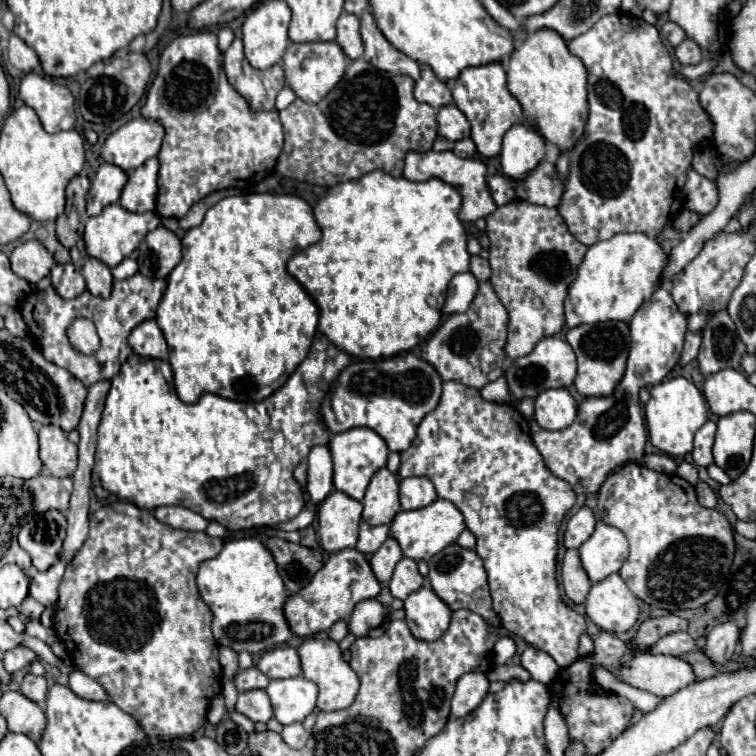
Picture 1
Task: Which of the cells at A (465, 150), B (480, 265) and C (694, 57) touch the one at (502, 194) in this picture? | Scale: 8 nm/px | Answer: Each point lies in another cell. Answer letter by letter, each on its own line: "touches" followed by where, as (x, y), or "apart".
A: apart
B: apart
C: apart

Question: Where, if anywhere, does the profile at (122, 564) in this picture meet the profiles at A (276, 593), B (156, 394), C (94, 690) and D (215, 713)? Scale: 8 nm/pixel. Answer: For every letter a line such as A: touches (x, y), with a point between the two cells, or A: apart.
A: touches (203, 600)
B: touches (134, 504)
C: touches (95, 681)
D: touches (208, 707)

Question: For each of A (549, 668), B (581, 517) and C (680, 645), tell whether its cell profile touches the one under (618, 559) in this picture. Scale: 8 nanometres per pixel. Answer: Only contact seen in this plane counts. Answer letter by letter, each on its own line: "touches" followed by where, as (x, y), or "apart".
A: apart
B: touches (590, 535)
C: apart

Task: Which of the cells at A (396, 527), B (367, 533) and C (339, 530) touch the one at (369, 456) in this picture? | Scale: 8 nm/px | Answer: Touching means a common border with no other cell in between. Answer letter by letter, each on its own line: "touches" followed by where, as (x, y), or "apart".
A: apart
B: apart
C: touches (347, 494)

